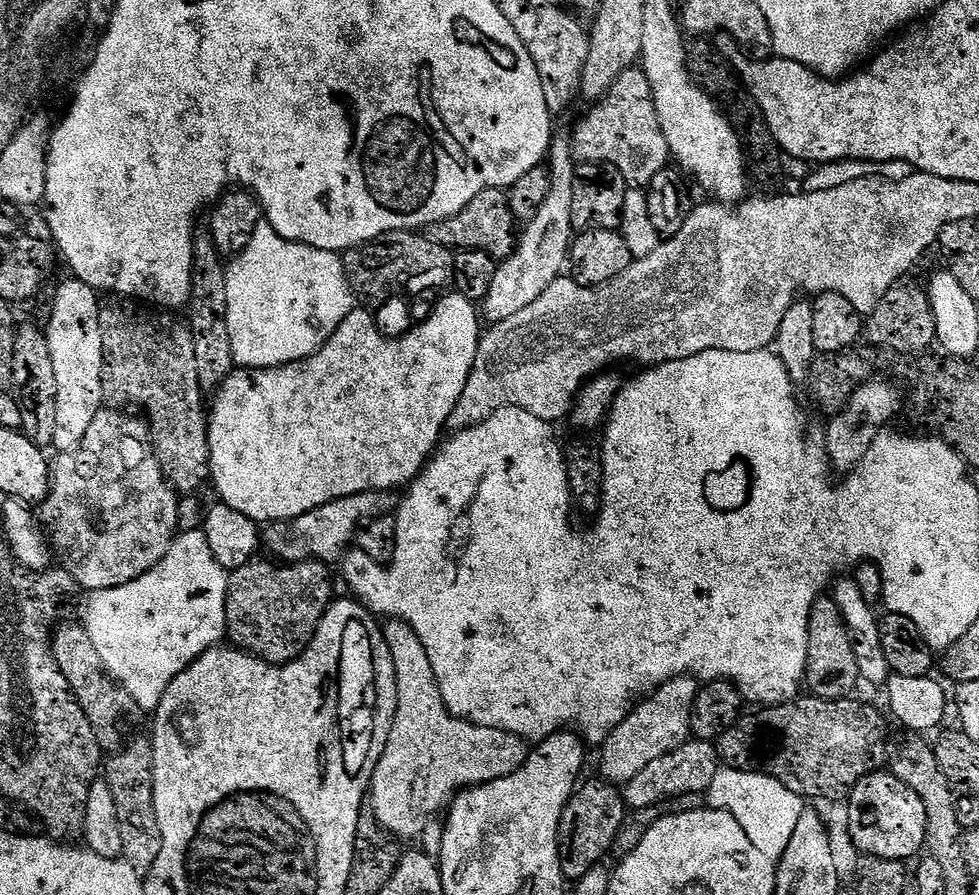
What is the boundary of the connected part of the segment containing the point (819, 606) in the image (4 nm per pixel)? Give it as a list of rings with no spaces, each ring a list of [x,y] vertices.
[[[817,599],[812,608],[812,626],[810,629],[810,643],[808,646],[808,674],[807,683],[817,697],[822,700],[843,701],[855,690],[856,684],[861,683],[858,670],[858,658],[854,654],[852,634],[840,614],[840,605],[835,599]]]

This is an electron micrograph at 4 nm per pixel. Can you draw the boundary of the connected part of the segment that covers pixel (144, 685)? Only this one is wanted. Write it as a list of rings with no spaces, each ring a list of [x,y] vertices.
[[[185,531],[177,535],[164,560],[140,579],[120,588],[91,593],[87,597],[89,600],[84,608],[82,625],[95,648],[99,649],[108,676],[124,690],[136,708],[145,708],[148,714],[152,714],[170,684],[204,652],[211,651],[225,639],[229,595],[229,573],[214,558],[203,531]]]

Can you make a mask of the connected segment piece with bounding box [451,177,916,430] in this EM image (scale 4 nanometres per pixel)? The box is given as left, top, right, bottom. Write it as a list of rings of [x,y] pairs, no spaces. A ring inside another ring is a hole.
[[[912,177],[902,183],[871,178],[848,185],[823,189],[802,194],[783,195],[781,193],[769,205],[763,205],[756,212],[750,212],[746,223],[721,216],[719,211],[701,211],[693,207],[692,211],[688,213],[686,226],[682,226],[679,234],[665,239],[661,243],[664,245],[660,249],[656,248],[649,251],[649,255],[652,258],[652,268],[644,268],[644,272],[640,272],[640,280],[636,280],[636,284],[632,284],[632,292],[624,292],[624,296],[620,296],[620,300],[600,300],[600,290],[584,288],[574,278],[561,278],[553,284],[549,284],[546,291],[538,298],[538,302],[530,302],[530,306],[526,306],[526,310],[522,310],[517,316],[511,316],[503,324],[489,327],[483,333],[480,351],[476,354],[476,364],[472,367],[472,377],[468,380],[468,385],[464,391],[463,398],[460,400],[459,407],[456,408],[456,413],[452,415],[451,423],[453,425],[457,424],[457,429],[465,430],[472,427],[473,424],[481,424],[483,420],[487,419],[488,416],[491,416],[499,408],[511,408],[513,406],[519,406],[522,410],[526,410],[546,422],[560,420],[563,416],[565,419],[571,413],[581,388],[593,377],[597,377],[605,370],[611,369],[611,364],[620,364],[623,360],[629,360],[632,364],[669,363],[668,365],[671,365],[673,362],[679,362],[691,356],[702,354],[706,350],[726,350],[727,352],[765,351],[775,343],[775,334],[779,331],[781,322],[784,320],[784,312],[774,312],[774,310],[768,312],[770,310],[768,308],[768,300],[764,300],[764,308],[762,308],[760,292],[781,292],[786,297],[789,292],[792,292],[792,288],[795,288],[794,280],[792,280],[794,278],[792,276],[792,266],[786,266],[784,260],[808,260],[808,248],[812,248],[812,244],[808,244],[808,240],[800,240],[800,236],[804,236],[804,232],[832,232],[832,212],[856,212],[856,204],[860,204],[860,200],[864,200],[864,196],[896,196],[896,200],[904,200],[904,196],[908,196],[908,192],[912,192],[912,196],[916,196],[916,184],[912,184]]]

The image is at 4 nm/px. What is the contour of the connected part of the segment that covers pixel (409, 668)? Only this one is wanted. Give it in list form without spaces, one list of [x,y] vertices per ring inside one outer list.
[[[389,619],[383,625],[383,630],[384,640],[388,643],[396,667],[396,720],[392,723],[392,733],[376,773],[372,775],[371,789],[376,791],[379,820],[393,831],[414,833],[421,829],[431,813],[448,800],[453,790],[460,792],[510,778],[528,763],[530,751],[529,745],[519,736],[497,728],[478,728],[467,720],[453,716],[442,696],[440,683],[436,681],[430,658],[412,627],[400,620]]]

